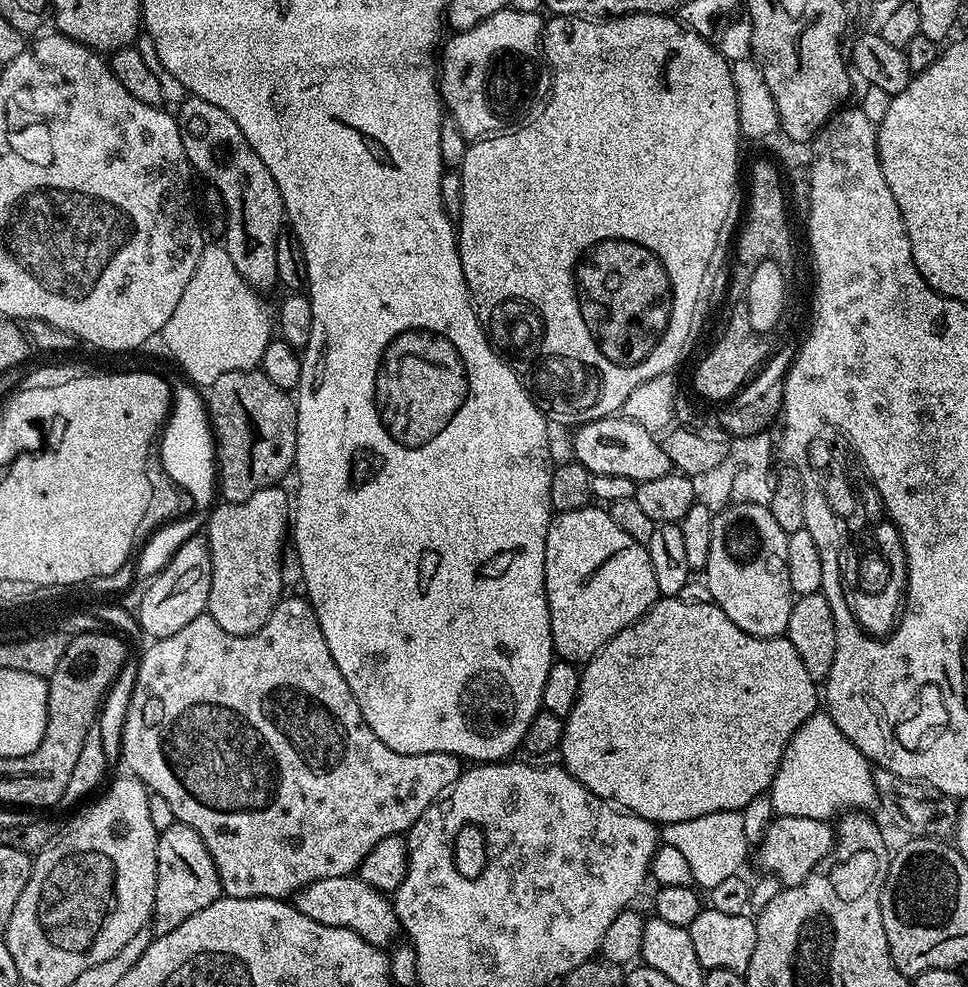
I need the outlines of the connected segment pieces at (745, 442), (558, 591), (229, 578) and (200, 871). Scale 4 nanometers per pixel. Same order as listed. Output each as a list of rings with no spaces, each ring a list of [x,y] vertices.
[[[767,431],[753,436],[739,437],[729,447],[727,458],[719,466],[703,476],[695,477],[697,501],[710,506],[713,510],[719,509],[729,502],[767,506],[772,497],[774,483],[770,472],[768,476],[768,467],[772,464],[772,435],[771,431]]]
[[[600,506],[559,513],[548,525],[544,593],[550,609],[553,653],[577,666],[591,660],[606,642],[610,642],[610,638],[643,616],[660,596],[647,547],[630,538],[630,534],[626,534],[626,530],[622,530],[622,526],[618,526],[618,522],[614,522],[614,518],[610,518],[607,510]]]
[[[263,488],[237,504],[220,502],[207,517],[212,581],[206,612],[231,636],[252,636],[262,630],[285,591],[280,555],[290,532],[290,496],[282,489]]]
[[[179,822],[162,830],[156,838],[156,893],[150,921],[153,933],[170,934],[170,930],[182,926],[186,918],[194,918],[198,910],[206,910],[221,895],[214,858],[210,858],[210,850],[206,850],[206,842],[202,842],[200,835]]]

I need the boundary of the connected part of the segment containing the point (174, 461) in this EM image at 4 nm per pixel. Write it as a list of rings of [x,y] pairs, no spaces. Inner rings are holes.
[[[171,379],[169,388],[174,397],[169,406],[166,406],[162,417],[163,427],[166,428],[166,446],[164,446],[164,458],[166,466],[172,472],[176,480],[180,480],[184,486],[188,486],[188,502],[190,511],[197,508],[209,507],[208,499],[214,496],[214,481],[218,473],[214,467],[214,437],[209,431],[210,421],[206,411],[205,401],[193,388],[187,379]]]

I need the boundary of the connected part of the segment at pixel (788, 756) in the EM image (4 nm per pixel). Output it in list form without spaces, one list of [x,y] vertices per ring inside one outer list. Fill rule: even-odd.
[[[824,710],[815,712],[790,738],[772,780],[771,796],[776,816],[827,821],[853,810],[864,814],[878,804],[873,765]]]

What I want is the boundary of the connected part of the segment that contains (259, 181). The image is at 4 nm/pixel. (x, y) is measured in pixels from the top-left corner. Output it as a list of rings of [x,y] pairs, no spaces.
[[[189,95],[175,109],[174,115],[188,163],[199,175],[201,172],[220,194],[225,212],[222,243],[238,274],[242,274],[248,285],[257,290],[277,287],[278,262],[274,259],[274,250],[286,217],[282,194],[270,170],[266,170],[266,162],[262,162],[250,142],[246,142],[246,134],[238,130],[238,122],[234,122],[226,110],[218,110],[214,102]]]

